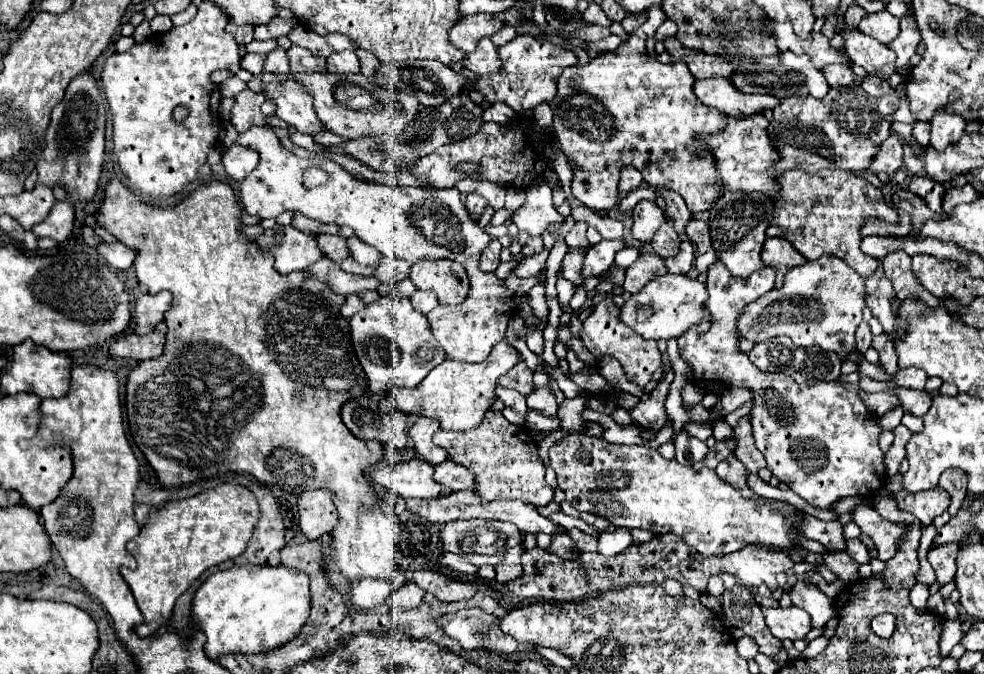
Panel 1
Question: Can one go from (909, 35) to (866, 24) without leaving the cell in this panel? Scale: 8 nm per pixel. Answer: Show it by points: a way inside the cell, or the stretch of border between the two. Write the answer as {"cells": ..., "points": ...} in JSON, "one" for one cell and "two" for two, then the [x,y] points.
{"cells":"two","points":[[888,45],[892,41],[894,41],[894,39],[899,35],[900,19]]}

